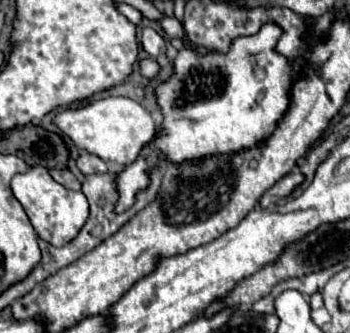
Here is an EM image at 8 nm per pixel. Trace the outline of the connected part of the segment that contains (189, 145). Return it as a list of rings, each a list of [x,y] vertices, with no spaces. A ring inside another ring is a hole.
[[[265,22],[253,36],[237,36],[231,42],[227,54],[213,50],[179,50],[173,60],[171,78],[153,90],[157,106],[163,114],[155,138],[141,148],[135,162],[127,164],[121,172],[115,174],[115,186],[119,194],[115,202],[117,214],[131,208],[137,194],[151,184],[151,158],[161,154],[167,162],[179,166],[187,160],[201,160],[217,154],[235,154],[257,148],[273,134],[277,122],[289,110],[293,84],[305,76],[307,68],[307,56],[289,60],[275,50],[281,34],[283,28],[279,24]],[[256,65],[267,70],[265,80],[256,78]]]

